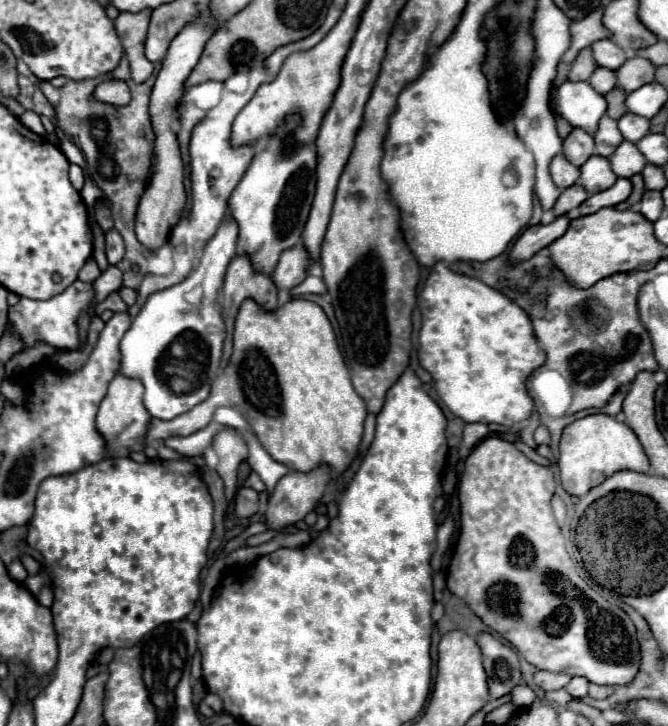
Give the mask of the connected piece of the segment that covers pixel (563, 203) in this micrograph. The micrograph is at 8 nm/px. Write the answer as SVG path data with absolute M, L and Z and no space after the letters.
M573 185L573 187L565 189L565 191L559 195L557 203L553 205L553 211L555 211L557 217L559 217L559 215L567 215L567 213L573 211L575 207L579 207L585 199L587 199L587 191L585 191L581 185Z

